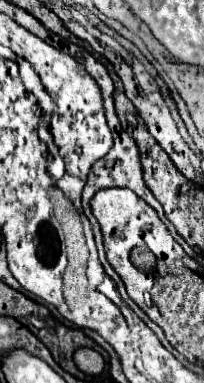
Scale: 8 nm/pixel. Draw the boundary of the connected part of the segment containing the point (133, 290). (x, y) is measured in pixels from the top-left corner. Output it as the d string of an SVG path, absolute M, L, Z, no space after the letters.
M108 188L108 190L100 190L96 192L96 196L92 198L92 212L98 218L100 226L102 226L102 234L104 234L104 250L108 256L108 262L112 264L112 268L118 272L118 276L124 280L126 292L128 296L146 310L146 300L144 294L150 290L150 286L146 284L146 274L138 272L138 268L134 268L130 264L130 250L136 246L148 246L156 256L162 256L166 266L186 266L184 258L186 252L182 250L182 246L170 236L168 228L164 226L164 222L158 218L156 210L152 206L148 206L140 196L136 196L132 190L128 188Z

